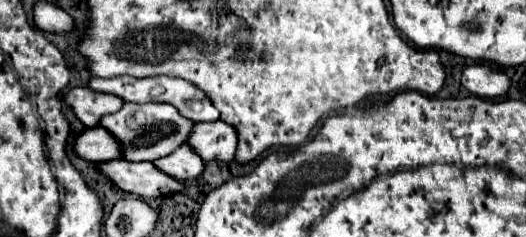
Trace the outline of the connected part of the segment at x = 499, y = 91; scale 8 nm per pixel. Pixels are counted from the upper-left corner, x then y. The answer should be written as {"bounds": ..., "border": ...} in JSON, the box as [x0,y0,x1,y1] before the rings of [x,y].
{"bounds":[462,62,510,97],"border":[[[477,62],[468,65],[462,73],[462,85],[476,97],[500,97],[508,91],[510,81],[504,73]]]}

